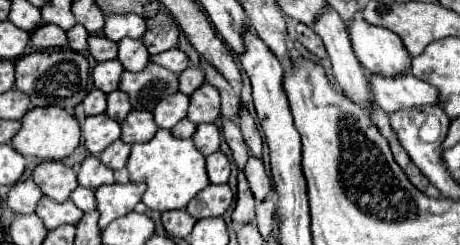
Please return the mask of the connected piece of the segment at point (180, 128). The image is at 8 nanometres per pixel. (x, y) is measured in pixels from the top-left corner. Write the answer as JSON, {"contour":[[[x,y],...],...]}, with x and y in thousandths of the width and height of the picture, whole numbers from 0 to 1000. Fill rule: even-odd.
{"contour":[[[396,486],[396,494],[374,527],[374,551],[387,559],[387,567],[413,567],[422,535],[426,535],[426,510],[413,502],[409,486]]]}

